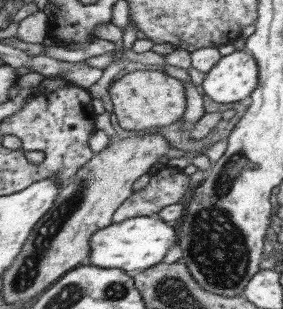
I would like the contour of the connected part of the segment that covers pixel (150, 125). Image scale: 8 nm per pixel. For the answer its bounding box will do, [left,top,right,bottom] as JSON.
[107,70,186,130]

